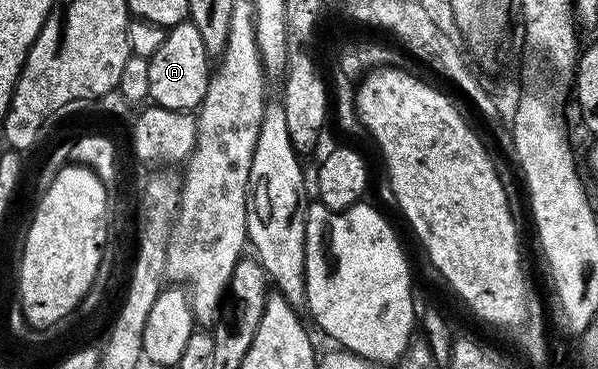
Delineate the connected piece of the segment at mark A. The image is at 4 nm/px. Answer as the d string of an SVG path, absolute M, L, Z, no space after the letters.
M186 20L175 25L164 36L165 40L150 55L147 63L150 101L161 105L163 109L194 111L203 103L211 73L211 64L201 34L190 20Z

